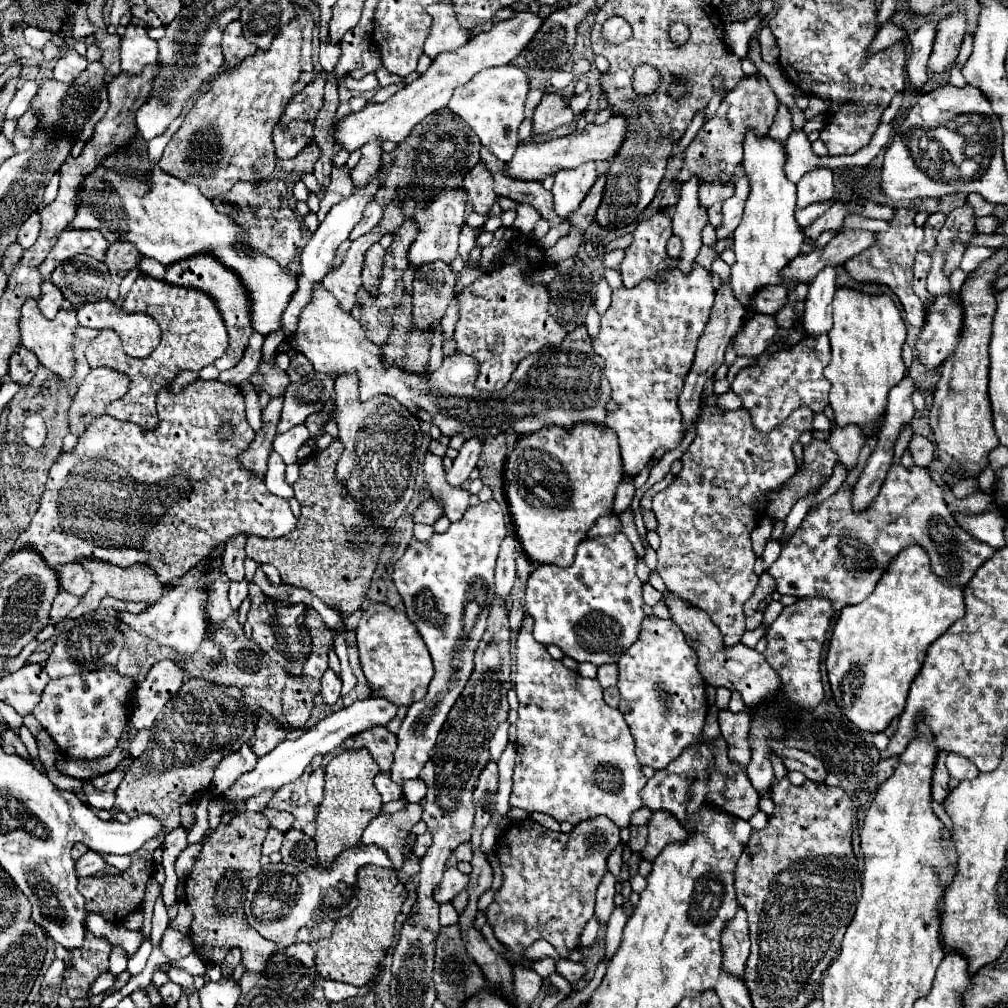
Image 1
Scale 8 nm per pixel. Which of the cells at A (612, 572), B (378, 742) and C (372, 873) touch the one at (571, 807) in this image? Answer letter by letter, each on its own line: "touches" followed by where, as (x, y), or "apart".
A: touches (532, 631)
B: apart
C: apart

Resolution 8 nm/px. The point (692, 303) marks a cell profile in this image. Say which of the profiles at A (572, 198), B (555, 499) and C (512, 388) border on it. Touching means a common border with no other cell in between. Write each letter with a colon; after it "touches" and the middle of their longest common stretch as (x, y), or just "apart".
A: apart
B: touches (619, 449)
C: touches (603, 367)

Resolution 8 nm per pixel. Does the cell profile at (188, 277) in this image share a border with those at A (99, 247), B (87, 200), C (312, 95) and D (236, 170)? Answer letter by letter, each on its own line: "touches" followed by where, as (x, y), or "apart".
A: apart
B: touches (229, 272)
C: apart
D: apart

